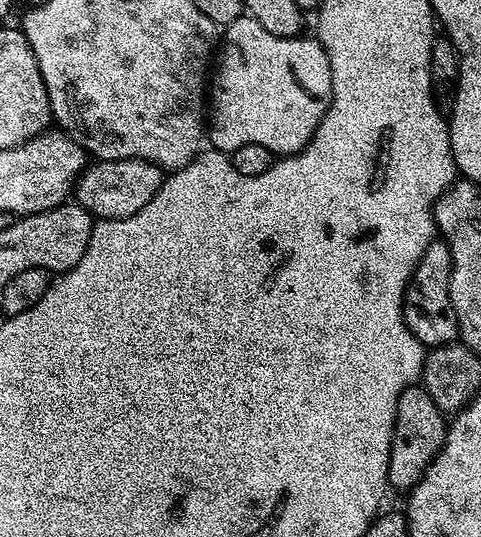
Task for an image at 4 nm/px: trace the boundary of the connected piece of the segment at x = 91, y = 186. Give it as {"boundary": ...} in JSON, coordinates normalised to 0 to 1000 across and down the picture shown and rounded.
{"boundary":[[[214,296],[179,309],[160,331],[156,376],[202,408],[254,408],[289,397],[322,359],[331,359],[345,320],[295,296]]]}

